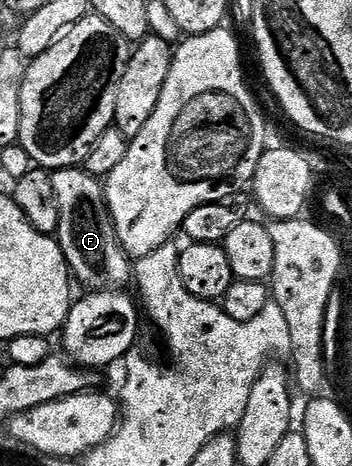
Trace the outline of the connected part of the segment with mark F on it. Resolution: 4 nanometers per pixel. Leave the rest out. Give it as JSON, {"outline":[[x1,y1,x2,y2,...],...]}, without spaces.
{"outline":[[73,167,71,169,55,170,52,173,52,182,60,207,58,240,73,278,79,284,81,281,82,284,89,285,87,288,92,291,123,290,127,286,124,284,133,280,134,265,128,256,128,252,120,245,120,237,116,234,116,222,112,219,101,178,90,176,87,168]]}

